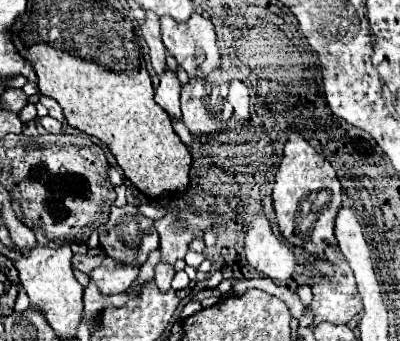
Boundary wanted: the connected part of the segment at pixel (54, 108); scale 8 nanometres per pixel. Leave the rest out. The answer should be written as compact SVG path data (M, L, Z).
M38 94L38 98L40 98L40 102L48 108L48 112L50 112L50 116L52 116L52 118L56 118L56 120L58 120L58 122L62 122L62 124L66 124L66 118L64 118L62 108L60 108L60 104L58 104L58 102L54 102L54 100L50 100L48 96L42 96L42 94Z

